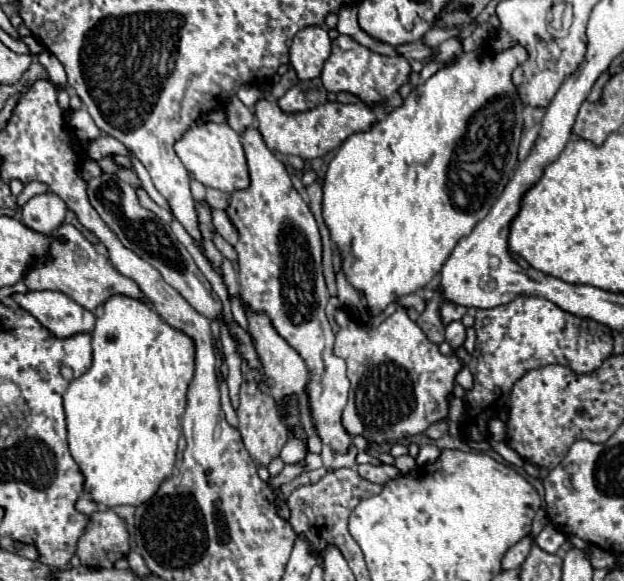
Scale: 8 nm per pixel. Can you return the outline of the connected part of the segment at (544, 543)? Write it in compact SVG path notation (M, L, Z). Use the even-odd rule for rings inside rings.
M548 523L548 525L540 531L540 535L534 539L534 543L536 543L542 551L546 551L546 553L556 553L558 547L560 547L564 541L566 541L564 533L560 533L560 529L556 529L552 523Z

